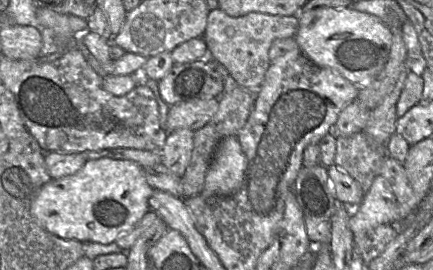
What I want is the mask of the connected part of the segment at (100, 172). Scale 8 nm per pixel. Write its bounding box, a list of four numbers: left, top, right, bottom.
[30,158,153,244]

